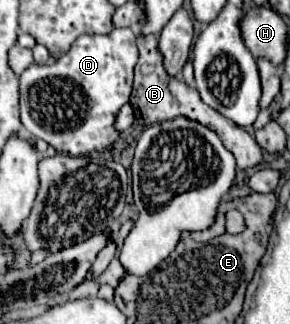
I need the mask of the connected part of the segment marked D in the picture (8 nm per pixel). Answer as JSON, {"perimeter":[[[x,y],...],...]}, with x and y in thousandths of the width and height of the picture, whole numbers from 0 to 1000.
{"perimeter":[[[452,90],[266,114],[245,151],[190,194],[107,201],[72,225],[66,287],[79,392],[217,478],[259,485],[376,460],[410,423],[390,373],[403,343],[445,318],[466,194],[472,139]]]}

